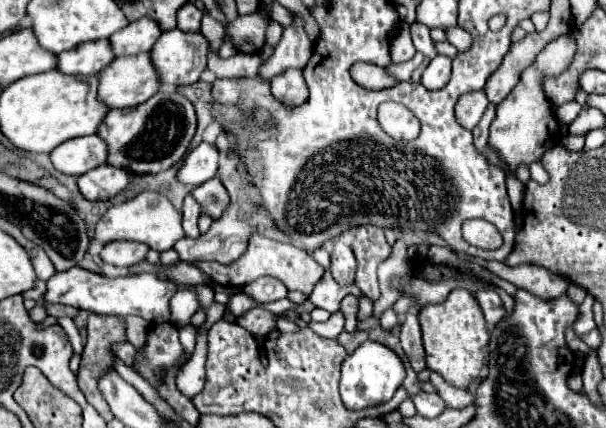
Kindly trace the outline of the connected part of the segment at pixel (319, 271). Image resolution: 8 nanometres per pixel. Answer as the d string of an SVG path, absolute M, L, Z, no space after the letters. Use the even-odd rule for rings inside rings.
M254 232L250 236L248 250L238 262L234 262L230 266L222 266L218 262L196 262L194 266L204 270L216 284L222 284L222 286L232 284L232 286L240 288L240 286L246 286L246 284L254 282L260 276L272 276L272 278L278 278L280 282L284 282L284 286L288 290L298 290L298 292L302 292L306 296L312 294L316 282L324 274L324 268L308 252L304 252L302 248L298 248L298 246L294 246L290 242L278 242L278 240L266 238L266 236L258 234L258 232Z

